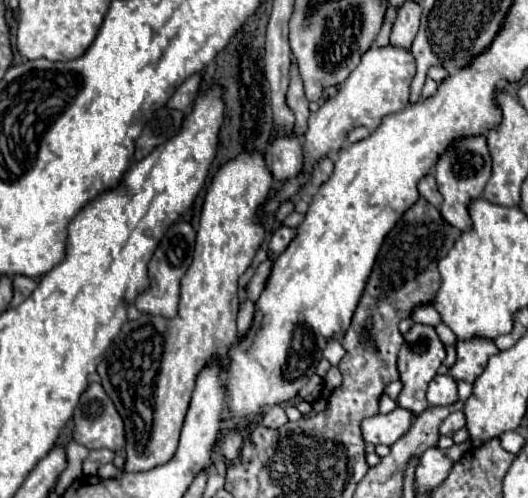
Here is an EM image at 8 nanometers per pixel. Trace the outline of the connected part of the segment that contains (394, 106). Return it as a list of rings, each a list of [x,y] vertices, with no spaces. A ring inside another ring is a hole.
[[[391,43],[385,47],[369,47],[365,55],[361,57],[361,63],[349,73],[349,79],[339,87],[335,95],[331,95],[315,113],[309,117],[309,129],[305,133],[305,173],[297,179],[285,181],[281,185],[281,191],[275,195],[275,199],[267,201],[265,213],[275,211],[281,201],[293,197],[309,179],[311,167],[325,157],[329,151],[339,151],[349,135],[351,129],[365,125],[369,131],[375,131],[385,115],[397,113],[409,105],[409,85],[415,75],[415,59],[411,51],[405,51],[403,47],[393,47]]]

